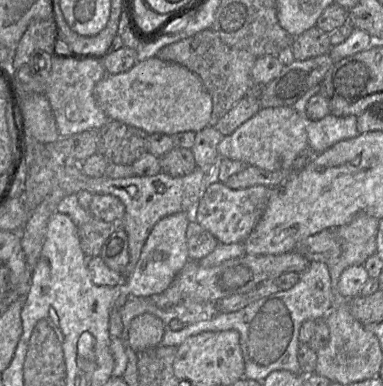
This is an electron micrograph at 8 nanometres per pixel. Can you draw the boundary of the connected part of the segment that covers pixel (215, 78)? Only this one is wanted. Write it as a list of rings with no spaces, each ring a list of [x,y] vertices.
[[[204,29],[190,37],[168,44],[162,47],[156,56],[186,67],[201,79],[212,97],[213,111],[209,126],[214,127],[246,95],[253,83],[251,71],[257,58],[246,50],[227,45],[212,29]]]

